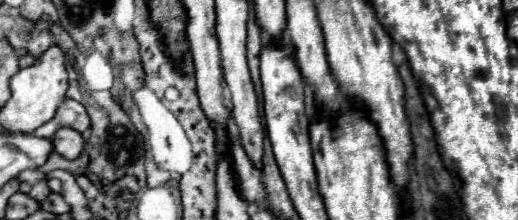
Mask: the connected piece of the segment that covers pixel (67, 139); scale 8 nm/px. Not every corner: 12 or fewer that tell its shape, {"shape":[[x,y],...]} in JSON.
{"shape":[[65,127],[53,135],[55,153],[75,159],[83,153],[85,139]]}

